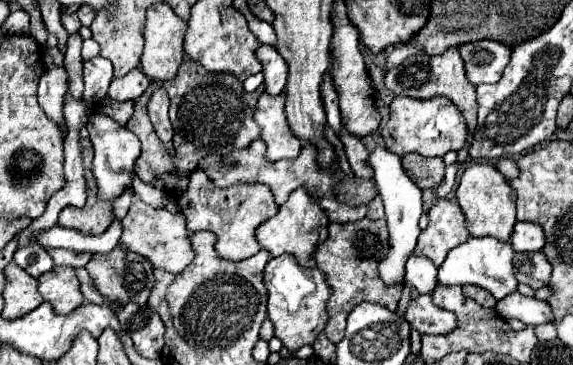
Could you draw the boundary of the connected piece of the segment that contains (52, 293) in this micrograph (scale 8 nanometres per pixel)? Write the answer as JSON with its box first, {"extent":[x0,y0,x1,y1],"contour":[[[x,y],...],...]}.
{"extent":[39,267,83,315],"contour":[[[53,267],[51,271],[43,273],[39,277],[39,293],[43,295],[45,301],[49,301],[53,305],[53,309],[59,315],[67,315],[83,303],[83,293],[81,293],[81,287],[79,287],[79,279],[75,279],[73,267]]]}

